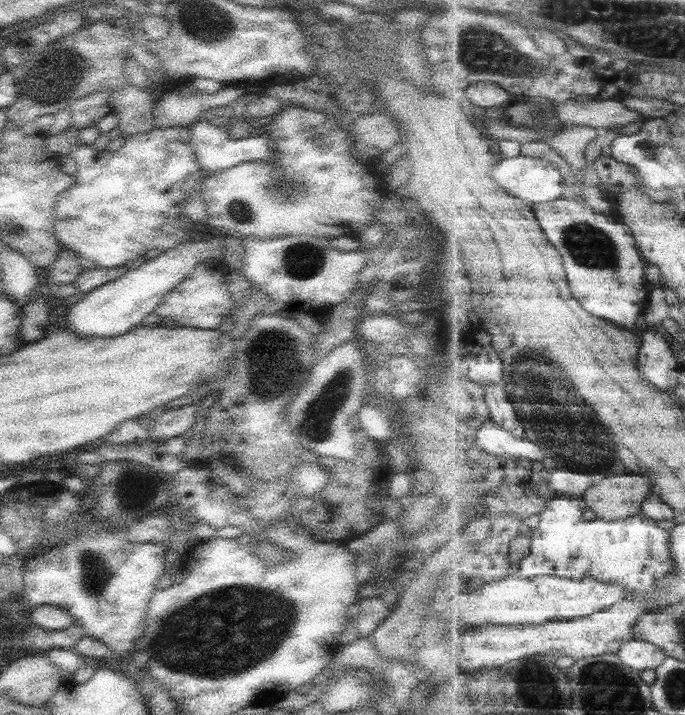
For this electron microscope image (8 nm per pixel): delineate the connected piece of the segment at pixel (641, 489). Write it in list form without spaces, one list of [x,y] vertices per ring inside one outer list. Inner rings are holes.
[[[649,474],[600,477],[587,490],[586,508],[609,521],[636,516],[643,512],[642,506],[654,493],[652,486],[654,481]]]

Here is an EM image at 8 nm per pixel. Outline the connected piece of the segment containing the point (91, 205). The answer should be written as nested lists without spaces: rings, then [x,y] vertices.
[[[177,126],[160,129],[154,127],[148,132],[134,133],[134,135],[128,135],[125,138],[124,146],[116,151],[98,151],[96,147],[92,145],[85,145],[85,148],[79,152],[77,158],[75,158],[75,165],[77,166],[76,183],[68,190],[59,193],[58,201],[55,206],[56,223],[55,223],[55,234],[58,238],[62,248],[66,248],[71,252],[76,253],[80,257],[81,270],[91,270],[92,268],[104,268],[114,269],[124,267],[127,262],[132,262],[134,258],[138,258],[141,255],[148,253],[152,249],[161,249],[162,253],[168,250],[183,245],[194,243],[194,236],[200,231],[202,225],[195,224],[183,211],[186,196],[190,196],[192,192],[196,190],[202,190],[204,186],[204,173],[202,173],[202,167],[198,163],[198,157],[194,153],[194,149],[191,143],[191,126]]]

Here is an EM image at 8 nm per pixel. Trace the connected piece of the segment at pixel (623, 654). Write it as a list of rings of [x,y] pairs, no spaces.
[[[638,639],[624,643],[619,655],[630,668],[640,672],[657,669],[669,657],[663,648]]]

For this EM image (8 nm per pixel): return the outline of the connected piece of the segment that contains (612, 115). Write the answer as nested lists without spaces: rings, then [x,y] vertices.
[[[598,98],[589,102],[570,100],[556,103],[556,114],[562,122],[571,126],[584,125],[601,131],[615,130],[616,127],[628,126],[646,118],[644,114],[630,110],[622,100],[601,101]]]

